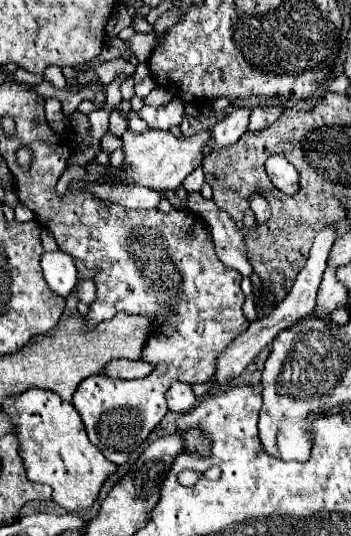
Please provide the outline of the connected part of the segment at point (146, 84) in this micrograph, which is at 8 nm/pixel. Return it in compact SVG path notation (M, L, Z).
M146 76L146 78L142 78L140 82L136 82L136 86L134 86L134 92L136 92L136 96L140 96L140 98L146 98L146 96L152 92L152 88L154 88L154 80L152 80L150 76Z

